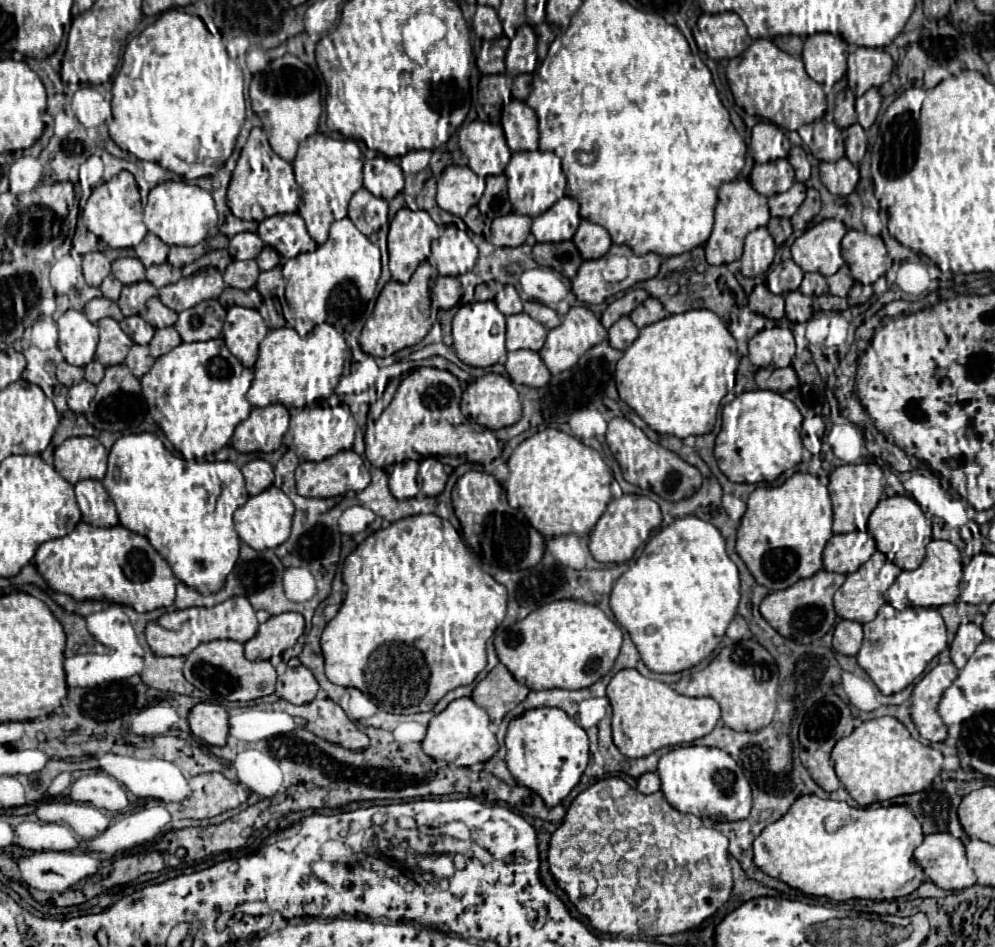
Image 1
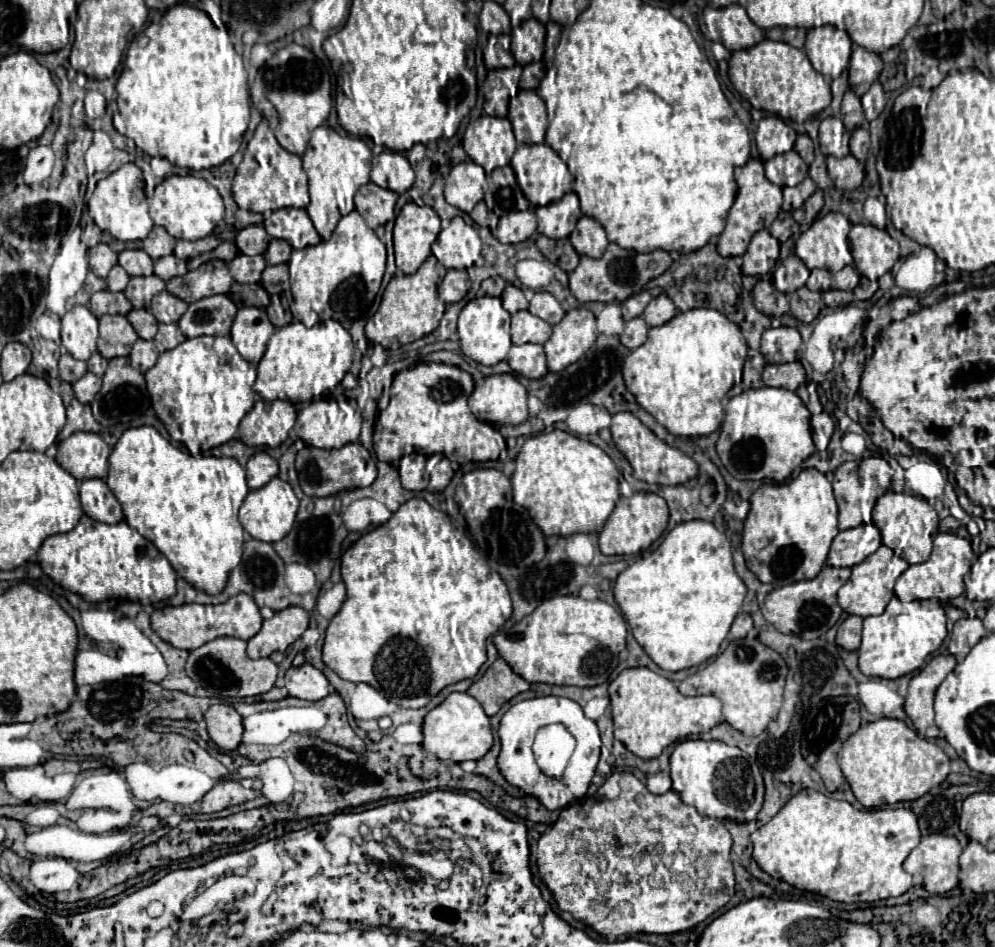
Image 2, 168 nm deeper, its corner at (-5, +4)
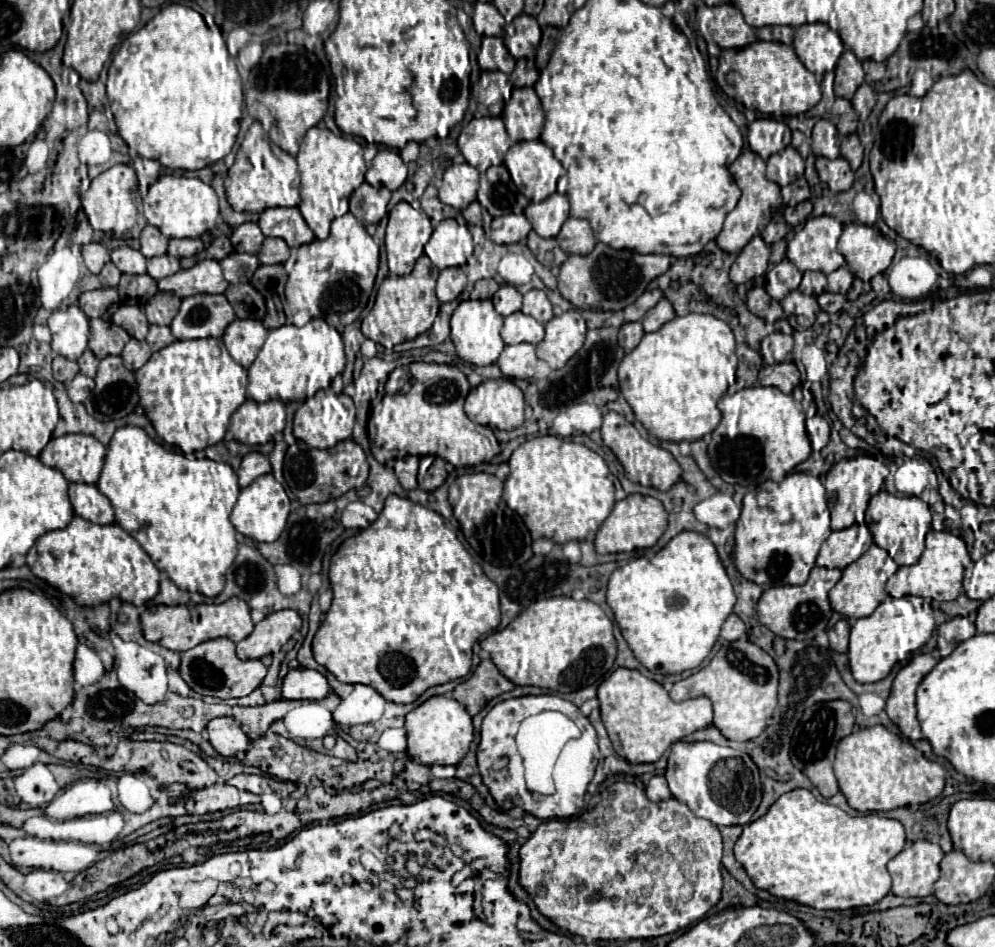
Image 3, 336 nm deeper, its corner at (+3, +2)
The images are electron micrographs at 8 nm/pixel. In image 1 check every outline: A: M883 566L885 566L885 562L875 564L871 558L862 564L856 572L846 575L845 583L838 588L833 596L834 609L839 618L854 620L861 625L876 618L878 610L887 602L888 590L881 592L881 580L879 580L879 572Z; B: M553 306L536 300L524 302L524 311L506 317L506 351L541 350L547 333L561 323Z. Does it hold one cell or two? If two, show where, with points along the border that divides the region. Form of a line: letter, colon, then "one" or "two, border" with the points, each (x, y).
A: one
B: two, border (524, 312), (528, 313), (548, 330)

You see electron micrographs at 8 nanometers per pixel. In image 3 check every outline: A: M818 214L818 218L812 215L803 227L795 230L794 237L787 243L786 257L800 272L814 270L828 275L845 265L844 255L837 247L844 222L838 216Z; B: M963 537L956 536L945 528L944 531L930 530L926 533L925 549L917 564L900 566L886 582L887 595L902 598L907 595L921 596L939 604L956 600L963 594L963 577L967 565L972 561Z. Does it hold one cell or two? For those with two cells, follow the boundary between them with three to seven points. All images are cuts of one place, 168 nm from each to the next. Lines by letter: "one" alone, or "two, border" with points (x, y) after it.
A: one
B: one

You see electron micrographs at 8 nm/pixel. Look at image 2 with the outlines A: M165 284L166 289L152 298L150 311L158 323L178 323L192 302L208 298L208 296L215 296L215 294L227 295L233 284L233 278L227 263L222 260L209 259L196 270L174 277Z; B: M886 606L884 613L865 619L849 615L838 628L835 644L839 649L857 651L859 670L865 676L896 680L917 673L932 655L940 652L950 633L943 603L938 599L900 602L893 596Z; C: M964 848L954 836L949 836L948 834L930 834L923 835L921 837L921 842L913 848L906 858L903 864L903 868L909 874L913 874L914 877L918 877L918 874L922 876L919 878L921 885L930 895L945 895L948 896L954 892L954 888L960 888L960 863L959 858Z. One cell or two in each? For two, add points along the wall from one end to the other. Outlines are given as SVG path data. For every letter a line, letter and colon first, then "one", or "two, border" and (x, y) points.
A: two, border (165, 290), (179, 297), (188, 305)
B: two, border (863, 619), (861, 641), (857, 651)
C: one

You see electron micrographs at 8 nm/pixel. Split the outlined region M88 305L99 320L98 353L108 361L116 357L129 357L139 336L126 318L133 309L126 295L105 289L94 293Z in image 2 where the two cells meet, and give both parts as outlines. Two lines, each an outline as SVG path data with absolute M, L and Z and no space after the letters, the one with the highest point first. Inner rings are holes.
M107 289L94 293L88 305L92 314L97 318L105 314L127 316L133 309L131 302L126 299L123 292L110 292Z
M105 314L98 318L99 338L97 351L103 358L129 357L132 346L138 340L134 328L126 316L121 314Z

